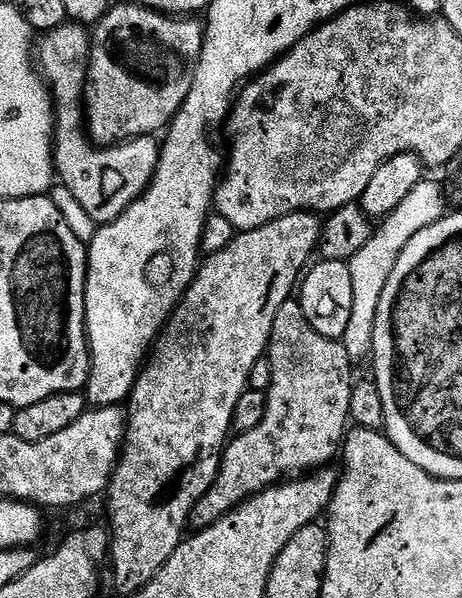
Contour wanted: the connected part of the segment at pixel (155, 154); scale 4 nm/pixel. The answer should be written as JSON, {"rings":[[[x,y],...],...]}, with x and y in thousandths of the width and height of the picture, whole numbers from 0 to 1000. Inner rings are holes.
{"rings":[[[141,38],[106,48],[82,69],[82,115],[117,171],[117,289],[186,349],[210,378],[234,376],[310,326],[346,271],[348,237],[335,227],[292,229],[266,242],[219,246],[186,227],[182,142],[190,135],[190,97],[199,94],[199,62],[171,38]]]}

